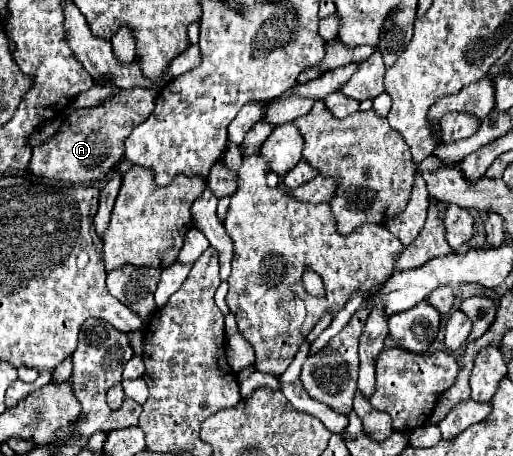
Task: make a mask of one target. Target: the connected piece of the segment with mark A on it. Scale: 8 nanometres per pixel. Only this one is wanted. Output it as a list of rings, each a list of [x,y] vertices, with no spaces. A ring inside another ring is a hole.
[[[147,88],[119,90],[105,100],[111,102],[111,116],[107,106],[77,110],[61,124],[61,130],[51,140],[45,140],[45,144],[37,144],[37,148],[33,148],[29,172],[35,176],[65,182],[93,182],[107,178],[107,174],[119,164],[125,154],[123,144],[129,132],[151,116],[155,108],[155,98],[157,92]]]

